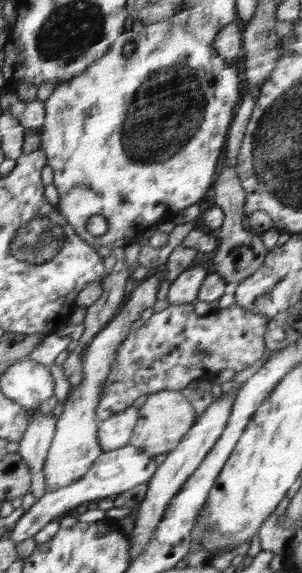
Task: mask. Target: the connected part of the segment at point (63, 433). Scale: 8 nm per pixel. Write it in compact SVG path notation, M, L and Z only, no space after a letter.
M161 267L149 274L145 281L135 287L129 295L128 301L124 304L123 309L106 323L106 327L96 333L90 345L89 350L85 352L83 360L83 383L78 388L72 388L67 399L64 401L64 412L58 417L56 434L53 439L52 447L49 449L48 459L45 461L43 468L44 483L46 484L46 493L66 488L68 485L74 484L81 480L81 477L91 468L92 463L96 463L94 459L98 457L98 439L96 439L96 415L102 390L104 390L104 382L109 376L112 363L116 361L117 349L124 344L126 336L128 336L128 327L130 323L144 317L146 307L150 307L156 301L156 289L158 289L158 279L160 275L168 275L168 269Z

